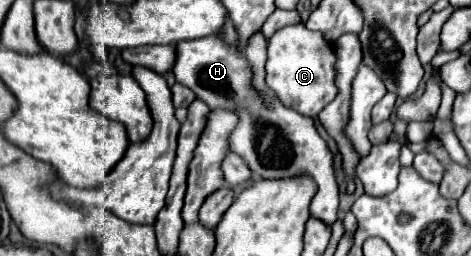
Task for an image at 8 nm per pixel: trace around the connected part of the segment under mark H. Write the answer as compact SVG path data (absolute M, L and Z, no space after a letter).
M218 34L204 40L184 40L176 44L176 52L178 60L174 74L180 84L194 90L210 110L238 110L236 130L232 130L232 136L228 136L230 150L244 158L252 174L262 178L284 178L302 172L310 174L318 184L318 192L310 204L310 214L322 220L326 226L332 226L338 212L338 184L332 170L332 154L316 132L314 120L298 114L292 108L284 108L278 98L264 100L252 84L254 74L246 56L232 44L224 42L224 38Z

